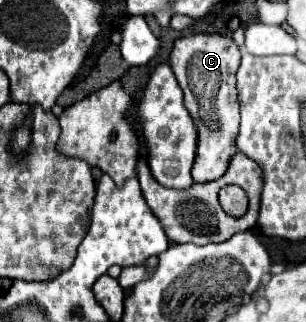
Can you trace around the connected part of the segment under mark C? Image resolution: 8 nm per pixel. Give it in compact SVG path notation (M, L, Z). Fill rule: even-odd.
M194 34L180 38L170 54L170 66L184 92L184 104L196 124L198 146L192 166L192 178L198 184L212 182L230 166L236 154L236 136L240 124L240 106L236 90L236 70L240 64L240 50L228 36L220 34Z

